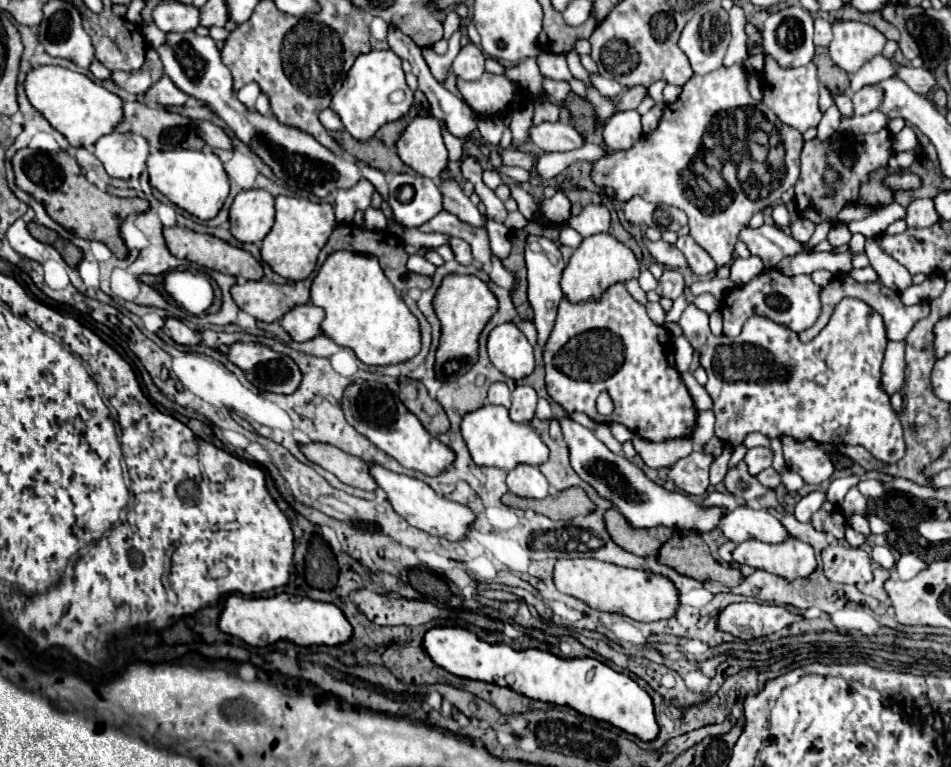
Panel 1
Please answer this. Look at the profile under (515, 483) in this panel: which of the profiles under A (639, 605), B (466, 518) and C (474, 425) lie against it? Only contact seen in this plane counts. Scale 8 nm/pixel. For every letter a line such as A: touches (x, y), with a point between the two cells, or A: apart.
A: apart
B: apart
C: touches (523, 463)

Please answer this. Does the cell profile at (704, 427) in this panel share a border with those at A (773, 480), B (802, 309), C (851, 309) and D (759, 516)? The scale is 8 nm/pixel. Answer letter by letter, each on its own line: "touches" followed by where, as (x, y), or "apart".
A: apart
B: apart
C: touches (714, 421)
D: apart

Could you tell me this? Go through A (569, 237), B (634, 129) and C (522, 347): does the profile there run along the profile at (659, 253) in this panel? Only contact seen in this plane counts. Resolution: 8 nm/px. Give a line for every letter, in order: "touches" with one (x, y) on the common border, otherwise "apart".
A: apart
B: apart
C: apart

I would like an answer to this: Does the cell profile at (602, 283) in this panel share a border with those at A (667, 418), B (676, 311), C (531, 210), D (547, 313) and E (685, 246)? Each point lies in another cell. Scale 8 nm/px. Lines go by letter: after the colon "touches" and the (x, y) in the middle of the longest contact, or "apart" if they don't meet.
A: touches (595, 300)
B: apart
C: apart
D: touches (560, 280)
E: apart

